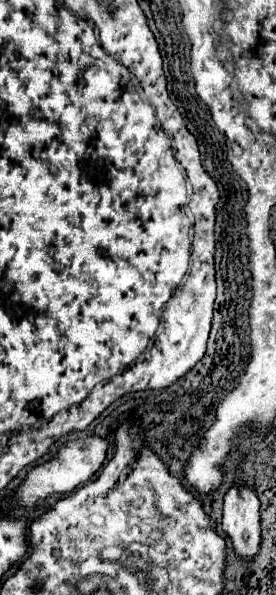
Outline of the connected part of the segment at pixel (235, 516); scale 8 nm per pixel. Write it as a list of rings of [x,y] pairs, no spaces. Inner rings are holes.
[[[230,488],[224,496],[222,530],[228,534],[234,554],[252,562],[260,550],[260,500],[252,488]]]

